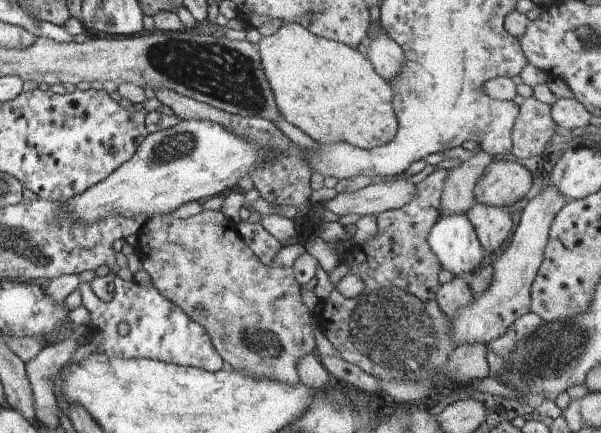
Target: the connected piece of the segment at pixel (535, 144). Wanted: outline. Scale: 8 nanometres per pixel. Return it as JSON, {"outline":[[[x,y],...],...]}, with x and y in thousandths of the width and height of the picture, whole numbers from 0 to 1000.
{"outline":[[[875,226],[852,300],[852,356],[864,370],[903,356],[917,330],[928,286],[918,270],[918,242]]]}

